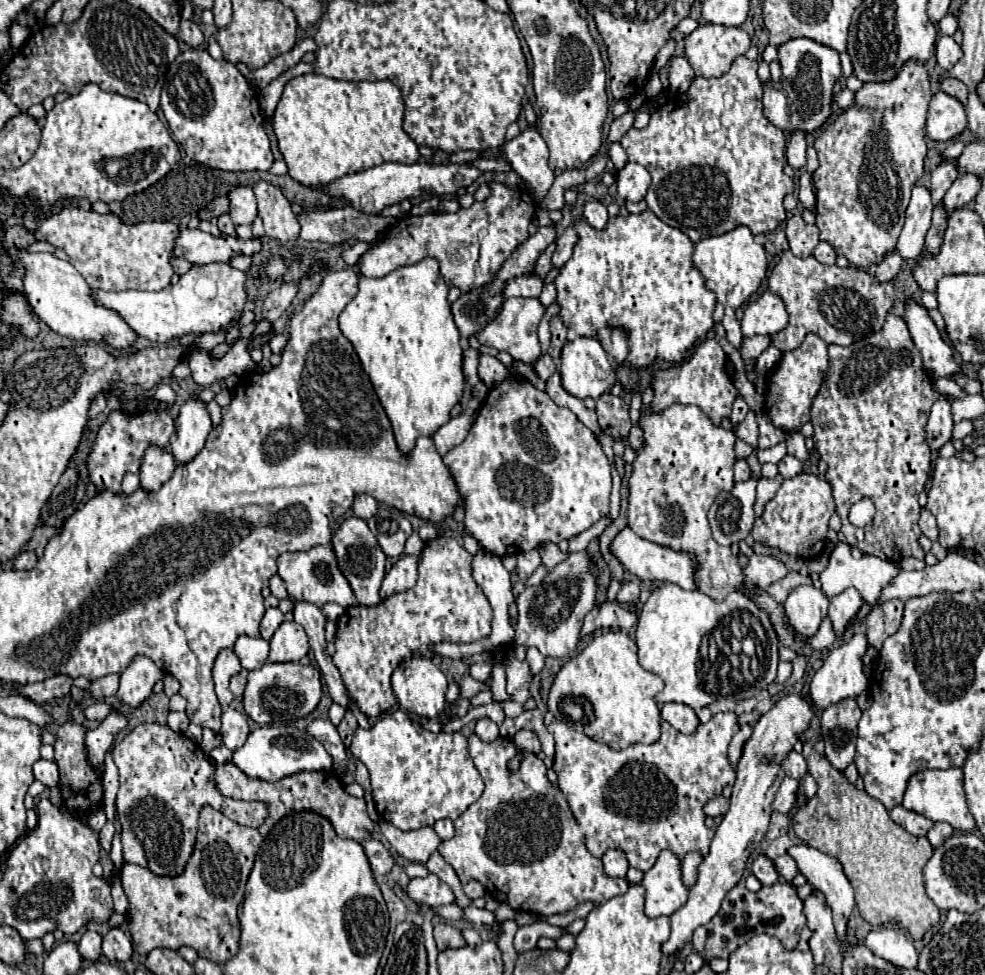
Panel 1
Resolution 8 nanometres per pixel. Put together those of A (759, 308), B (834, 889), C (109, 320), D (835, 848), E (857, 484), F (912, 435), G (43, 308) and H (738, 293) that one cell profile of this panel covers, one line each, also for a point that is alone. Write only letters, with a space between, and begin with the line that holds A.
A
B
C G
D
E F
H

